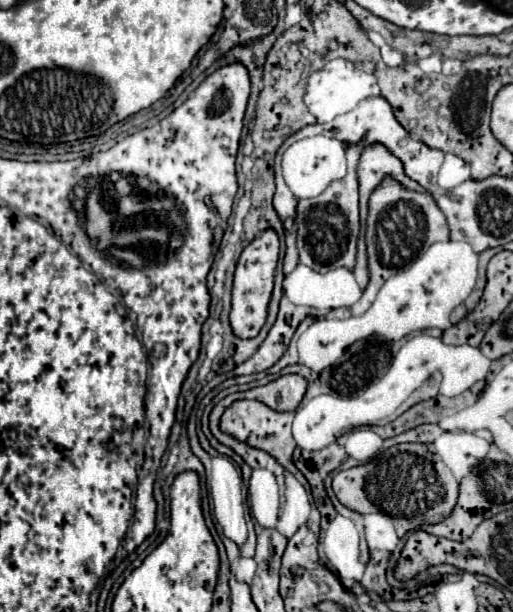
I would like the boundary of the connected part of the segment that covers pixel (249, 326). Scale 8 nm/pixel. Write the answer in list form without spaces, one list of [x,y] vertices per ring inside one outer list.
[[[265,230],[259,238],[255,238],[239,256],[235,276],[233,276],[233,292],[231,292],[231,304],[233,304],[233,316],[229,312],[229,324],[233,328],[233,334],[239,338],[253,338],[259,334],[261,326],[267,320],[267,304],[273,290],[273,276],[275,266],[279,260],[279,238],[273,230]]]

